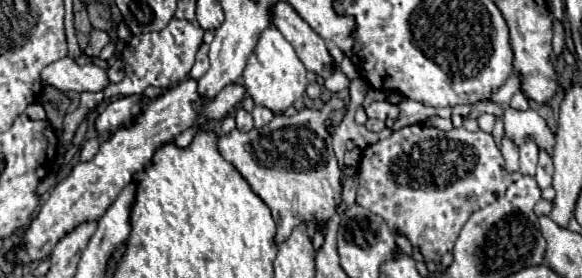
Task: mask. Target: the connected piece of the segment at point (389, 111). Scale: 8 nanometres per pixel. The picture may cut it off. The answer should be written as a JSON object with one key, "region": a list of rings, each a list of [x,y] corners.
{"region":[[[375,101],[375,103],[371,103],[369,107],[367,107],[367,117],[375,117],[375,119],[381,119],[381,121],[385,121],[385,119],[397,119],[399,117],[399,105],[393,105],[393,103],[389,103],[389,101]]]}

